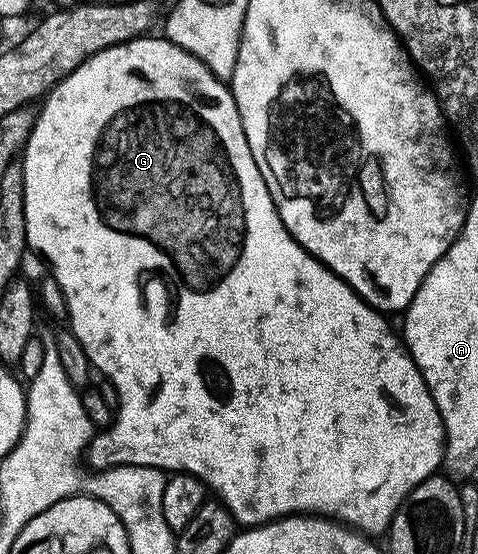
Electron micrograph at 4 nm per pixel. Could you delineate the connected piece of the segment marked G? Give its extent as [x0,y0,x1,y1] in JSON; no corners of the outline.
[19,34,445,538]

